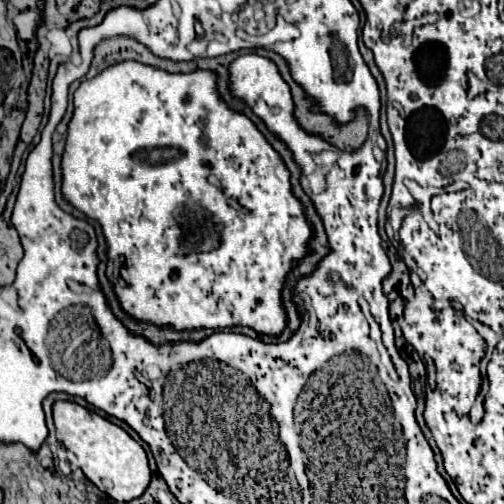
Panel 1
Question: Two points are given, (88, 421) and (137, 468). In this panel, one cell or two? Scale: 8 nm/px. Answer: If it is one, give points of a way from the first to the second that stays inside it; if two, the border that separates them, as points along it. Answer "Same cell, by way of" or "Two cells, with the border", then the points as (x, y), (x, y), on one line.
Same cell, by way of (105, 453)

